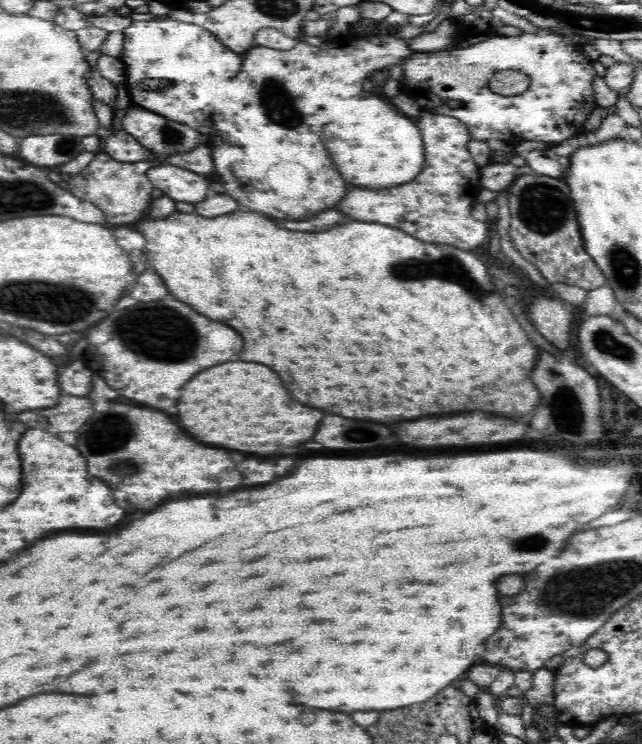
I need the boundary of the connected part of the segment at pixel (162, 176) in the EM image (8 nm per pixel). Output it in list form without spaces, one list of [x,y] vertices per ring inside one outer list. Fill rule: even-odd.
[[[167,162],[154,163],[146,173],[155,188],[176,202],[196,205],[209,196],[210,179],[185,168]]]

